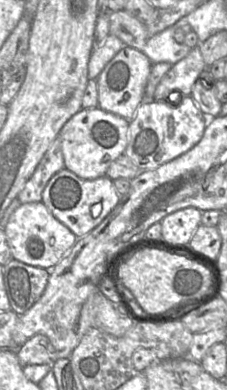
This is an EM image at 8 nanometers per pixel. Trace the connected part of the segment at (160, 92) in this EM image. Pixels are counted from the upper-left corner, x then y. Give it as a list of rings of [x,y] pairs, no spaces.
[[[199,46],[190,50],[188,55],[164,75],[158,84],[153,99],[165,101],[172,92],[180,92],[183,96],[191,96],[192,87],[200,73],[207,69]]]

